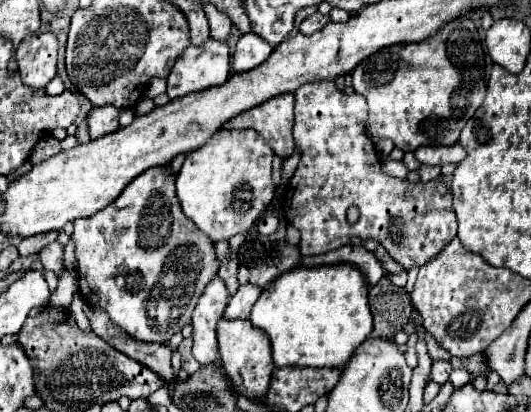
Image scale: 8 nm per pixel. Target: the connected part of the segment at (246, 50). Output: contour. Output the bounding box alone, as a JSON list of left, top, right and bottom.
[232,33,272,71]

